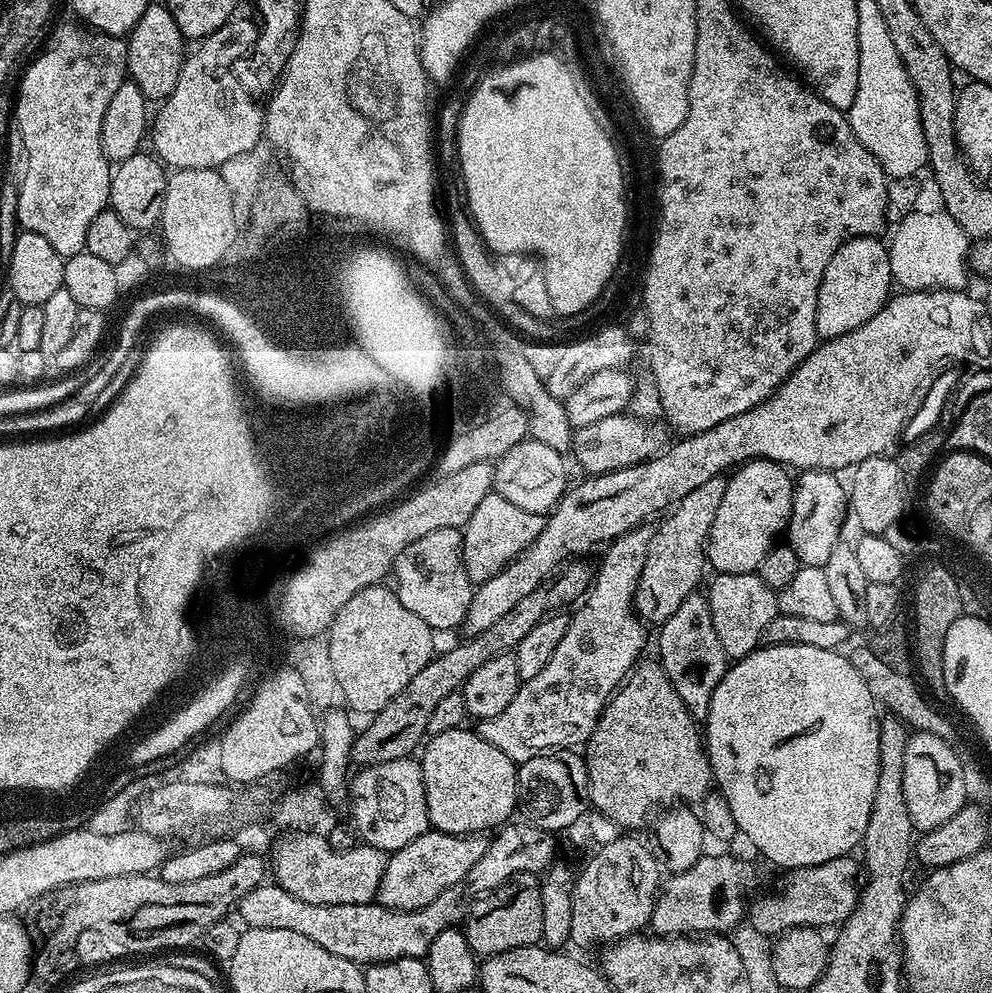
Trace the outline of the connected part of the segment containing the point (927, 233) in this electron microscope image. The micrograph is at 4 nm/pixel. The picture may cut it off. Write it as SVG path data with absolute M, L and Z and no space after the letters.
M911 212L899 221L893 229L892 240L888 242L893 283L905 291L927 291L950 289L965 291L967 289L968 257L970 241L958 222L948 212Z

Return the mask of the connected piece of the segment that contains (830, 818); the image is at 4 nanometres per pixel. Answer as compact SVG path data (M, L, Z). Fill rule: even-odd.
M761 646L756 651L751 652L748 656L743 656L740 660L735 661L725 672L722 682L718 682L718 686L714 690L714 694L710 698L710 710L708 711L708 719L702 728L702 739L706 745L708 761L712 767L712 778L715 787L719 793L726 798L729 803L731 812L734 813L734 822L741 837L745 836L766 859L772 864L777 864L783 870L791 870L793 868L813 868L822 862L830 862L839 856L847 856L853 851L852 847L859 845L866 834L866 822L870 822L870 806L874 803L875 786L878 783L879 770L879 728L881 717L876 716L878 713L878 705L876 700L870 694L870 690L866 686L866 682L862 682L862 674L858 674L858 670L854 670L851 659L847 655L841 654L839 651L831 652L830 650L818 650L818 646Z

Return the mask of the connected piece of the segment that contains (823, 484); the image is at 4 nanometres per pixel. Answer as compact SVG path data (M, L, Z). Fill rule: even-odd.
M810 468L795 477L792 490L792 513L788 519L786 542L798 554L801 565L809 568L823 568L836 544L841 543L840 527L844 515L850 512L845 485L835 471L823 468ZM800 476L800 477L799 477Z

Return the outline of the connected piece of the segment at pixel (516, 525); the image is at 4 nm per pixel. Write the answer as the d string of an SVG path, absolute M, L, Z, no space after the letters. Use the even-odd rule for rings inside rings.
M490 494L478 502L478 510L470 514L470 522L465 524L464 534L464 569L473 585L494 578L510 561L515 560L542 530L545 517L539 512L527 512L514 502L506 502L506 498Z

